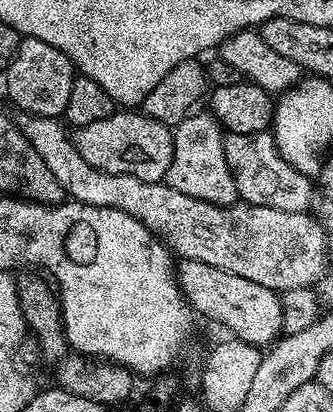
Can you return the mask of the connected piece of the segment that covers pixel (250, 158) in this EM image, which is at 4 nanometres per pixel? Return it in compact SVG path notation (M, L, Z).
M272 132L251 133L239 135L238 133L225 133L225 158L229 169L233 172L237 196L246 205L258 205L259 207L279 207L279 211L295 211L296 213L306 212L315 201L315 185L310 178L295 170L283 155L279 153L276 143L273 140Z

